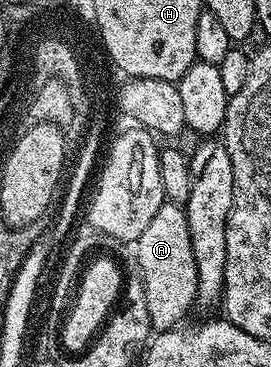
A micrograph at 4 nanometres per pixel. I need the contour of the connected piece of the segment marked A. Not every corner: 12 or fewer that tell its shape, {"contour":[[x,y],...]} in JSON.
{"contour":[[184,206],[158,207],[134,242],[153,330],[196,300]]}

